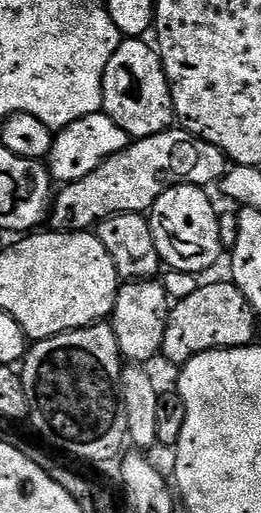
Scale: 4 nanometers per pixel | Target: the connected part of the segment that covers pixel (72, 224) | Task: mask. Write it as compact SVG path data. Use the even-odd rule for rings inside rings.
M181 126L171 127L168 132L152 134L143 140L134 140L120 154L108 158L92 174L80 178L80 182L61 185L62 193L55 195L52 200L52 207L48 217L48 224L51 229L64 232L89 232L104 218L112 214L128 214L129 212L149 213L154 203L168 190L172 190L181 184L191 184L200 189L205 189L206 184L217 185L225 172L228 170L226 155L212 142L204 142L198 136L192 135Z

